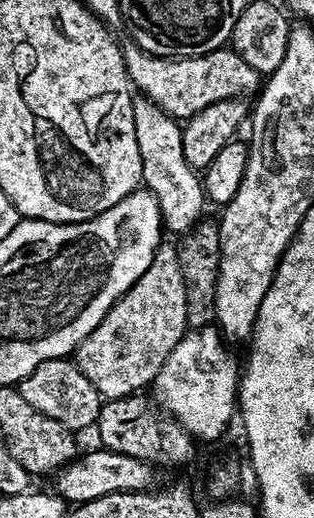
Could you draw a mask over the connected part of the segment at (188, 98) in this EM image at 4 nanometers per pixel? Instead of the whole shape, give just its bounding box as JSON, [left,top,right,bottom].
[123,44,261,120]

